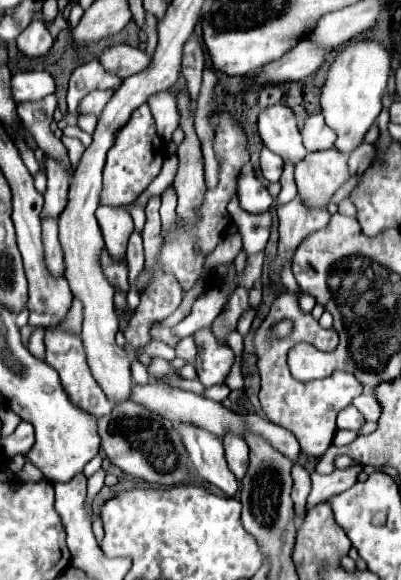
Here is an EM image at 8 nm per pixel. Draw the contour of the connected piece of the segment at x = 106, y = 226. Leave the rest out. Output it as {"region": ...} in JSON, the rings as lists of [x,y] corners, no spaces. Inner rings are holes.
{"region":[[[99,206],[97,208],[97,220],[105,238],[105,248],[113,258],[123,258],[127,240],[133,232],[133,220],[129,214],[127,206],[119,208],[107,208]]]}

